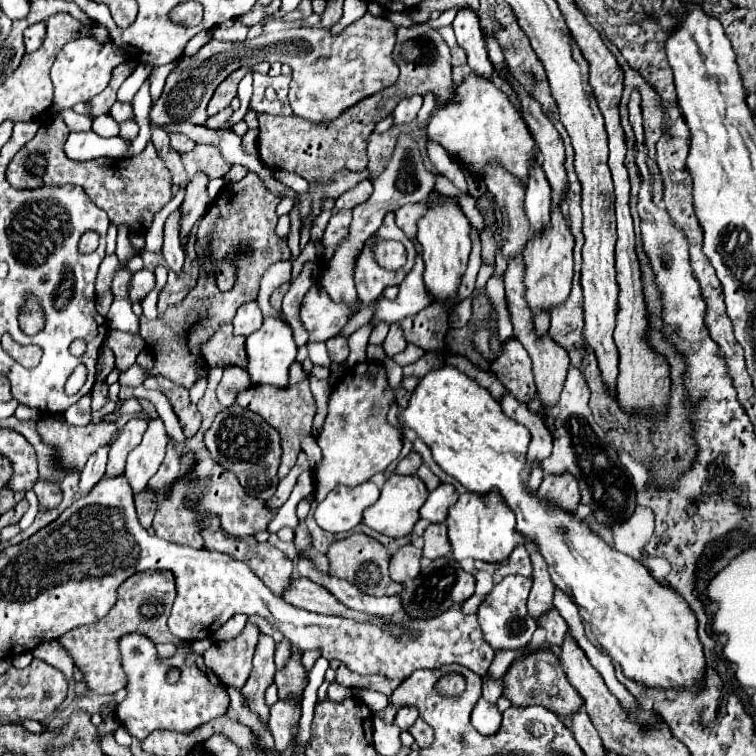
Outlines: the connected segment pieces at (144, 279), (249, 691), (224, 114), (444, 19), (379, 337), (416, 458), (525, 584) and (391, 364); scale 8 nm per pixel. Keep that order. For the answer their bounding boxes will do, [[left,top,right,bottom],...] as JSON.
[[129,270,155,304],[241,634,275,720],[206,106,233,128],[423,10,457,30],[369,322,389,344],[395,452,421,474],[477,576,537,650],[385,357,403,388]]

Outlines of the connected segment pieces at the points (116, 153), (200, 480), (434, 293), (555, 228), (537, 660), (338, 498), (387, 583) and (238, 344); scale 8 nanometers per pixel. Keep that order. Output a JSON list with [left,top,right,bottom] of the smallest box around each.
[[65,132,131,160],[153,458,277,548],[417,200,471,302],[525,208,573,310],[503,648,583,718],[315,480,379,532],[327,532,403,596],[201,326,247,368]]

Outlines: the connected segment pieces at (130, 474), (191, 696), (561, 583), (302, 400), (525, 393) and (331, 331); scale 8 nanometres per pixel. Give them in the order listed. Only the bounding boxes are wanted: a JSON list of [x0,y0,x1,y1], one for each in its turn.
[[125,418,167,494],[115,632,231,740],[399,364,707,694],[237,380,315,478],[491,338,535,406],[301,284,349,342]]

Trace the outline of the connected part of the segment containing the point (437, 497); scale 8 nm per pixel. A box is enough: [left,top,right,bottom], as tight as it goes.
[421,484,457,522]

